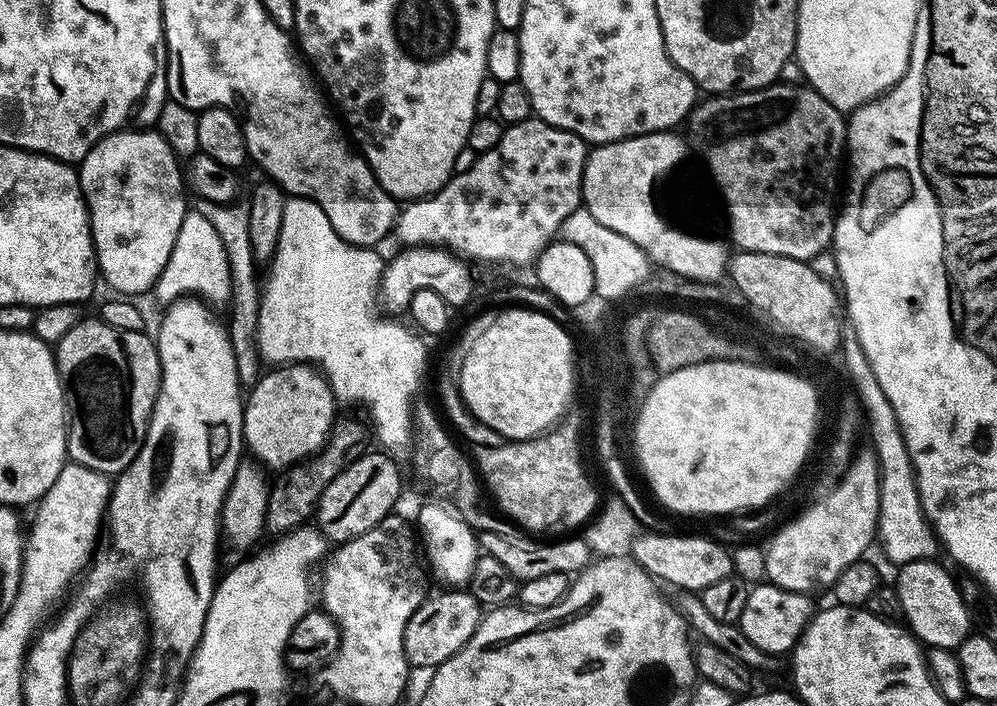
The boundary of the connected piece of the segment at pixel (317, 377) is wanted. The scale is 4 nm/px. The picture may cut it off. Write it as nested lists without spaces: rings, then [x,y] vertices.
[[[293,362],[272,371],[276,372],[265,371],[260,379],[251,385],[249,392],[252,393],[249,396],[247,393],[244,406],[244,442],[250,452],[252,448],[253,454],[257,456],[255,459],[261,465],[269,464],[272,468],[287,470],[292,465],[299,464],[301,460],[315,456],[324,447],[338,416],[338,401],[332,395],[332,388],[327,379],[307,363]]]

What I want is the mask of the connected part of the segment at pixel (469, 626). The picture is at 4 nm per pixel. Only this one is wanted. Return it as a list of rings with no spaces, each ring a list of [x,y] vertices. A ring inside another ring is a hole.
[[[446,590],[429,595],[420,608],[410,618],[404,635],[404,653],[413,669],[435,670],[458,650],[464,648],[469,638],[476,633],[482,619],[482,606],[468,590]]]

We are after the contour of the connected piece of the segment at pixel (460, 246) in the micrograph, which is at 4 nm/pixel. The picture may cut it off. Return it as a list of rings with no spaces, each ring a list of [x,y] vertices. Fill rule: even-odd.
[[[529,118],[509,124],[504,129],[502,138],[490,150],[479,153],[475,157],[476,161],[468,169],[457,171],[452,179],[447,180],[438,191],[430,196],[425,196],[419,200],[405,203],[399,209],[396,217],[395,235],[400,235],[401,245],[404,246],[447,246],[457,254],[465,257],[473,256],[476,260],[505,260],[508,264],[528,264],[531,265],[536,257],[553,243],[554,237],[559,233],[562,222],[570,214],[574,214],[576,208],[581,207],[582,193],[580,187],[584,181],[584,164],[588,161],[589,145],[578,134],[567,132],[561,128],[556,128],[553,124],[547,124],[539,118]]]

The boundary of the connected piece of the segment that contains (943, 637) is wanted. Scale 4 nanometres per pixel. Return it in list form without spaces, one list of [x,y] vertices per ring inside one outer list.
[[[929,559],[899,565],[897,572],[900,573],[896,576],[894,587],[902,602],[903,619],[921,645],[956,650],[970,634],[970,609],[960,597],[958,584],[938,563],[935,559]]]

